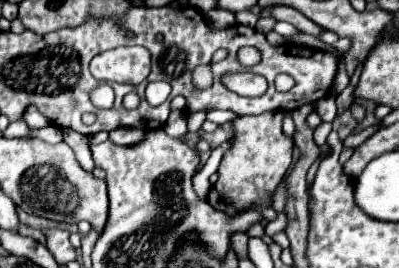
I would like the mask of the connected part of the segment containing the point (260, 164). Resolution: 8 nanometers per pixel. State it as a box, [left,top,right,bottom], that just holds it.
[208,110,294,216]

